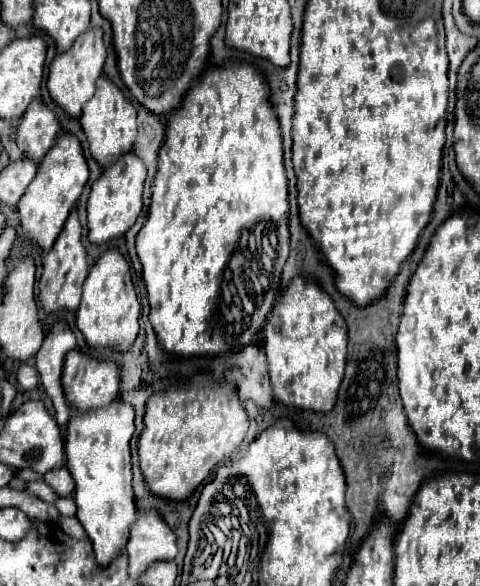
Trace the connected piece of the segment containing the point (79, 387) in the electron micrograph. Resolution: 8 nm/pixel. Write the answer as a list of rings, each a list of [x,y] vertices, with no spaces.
[[[71,350],[65,356],[61,384],[63,384],[69,408],[73,408],[77,412],[103,408],[119,396],[119,368],[111,360],[93,360],[91,356],[85,356],[85,354],[79,354],[77,350]]]

